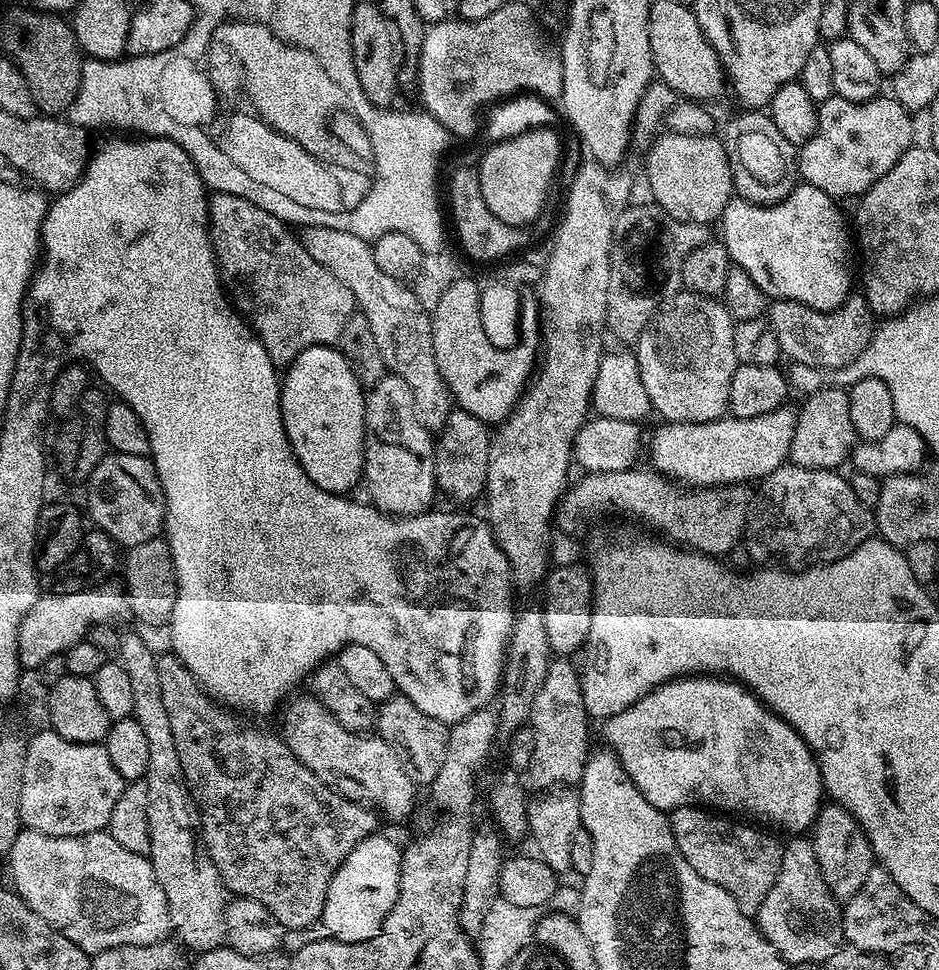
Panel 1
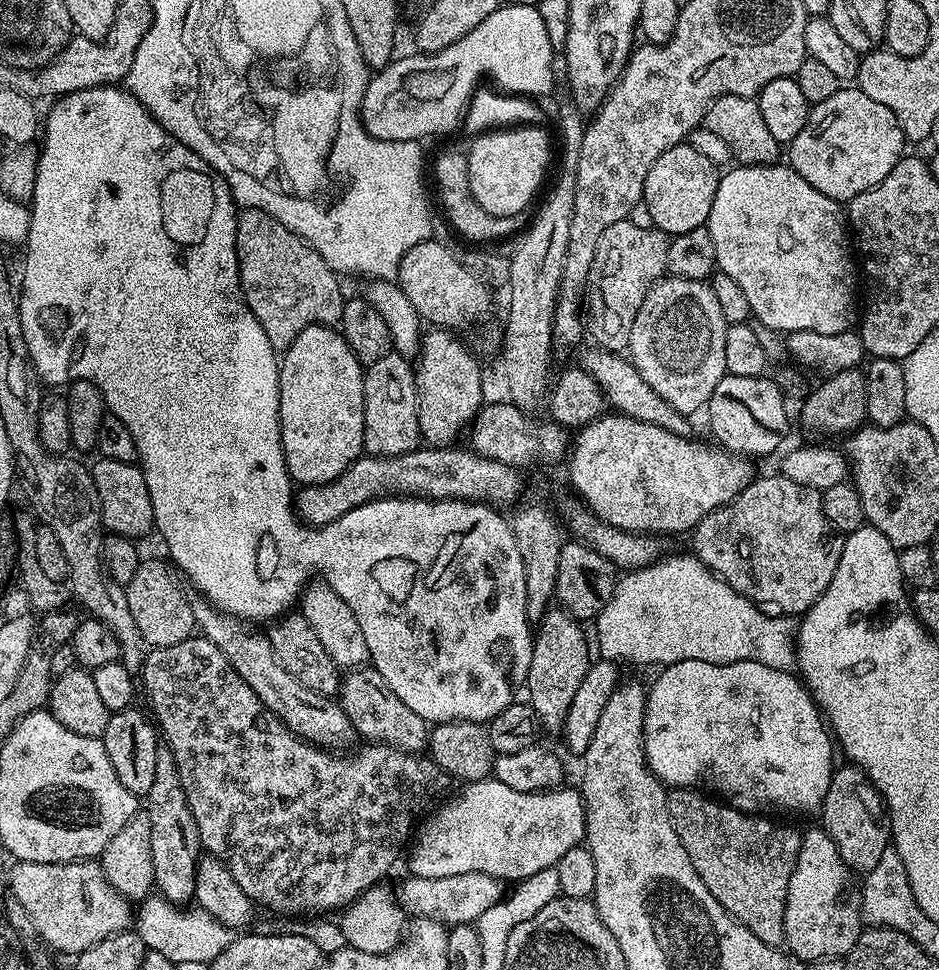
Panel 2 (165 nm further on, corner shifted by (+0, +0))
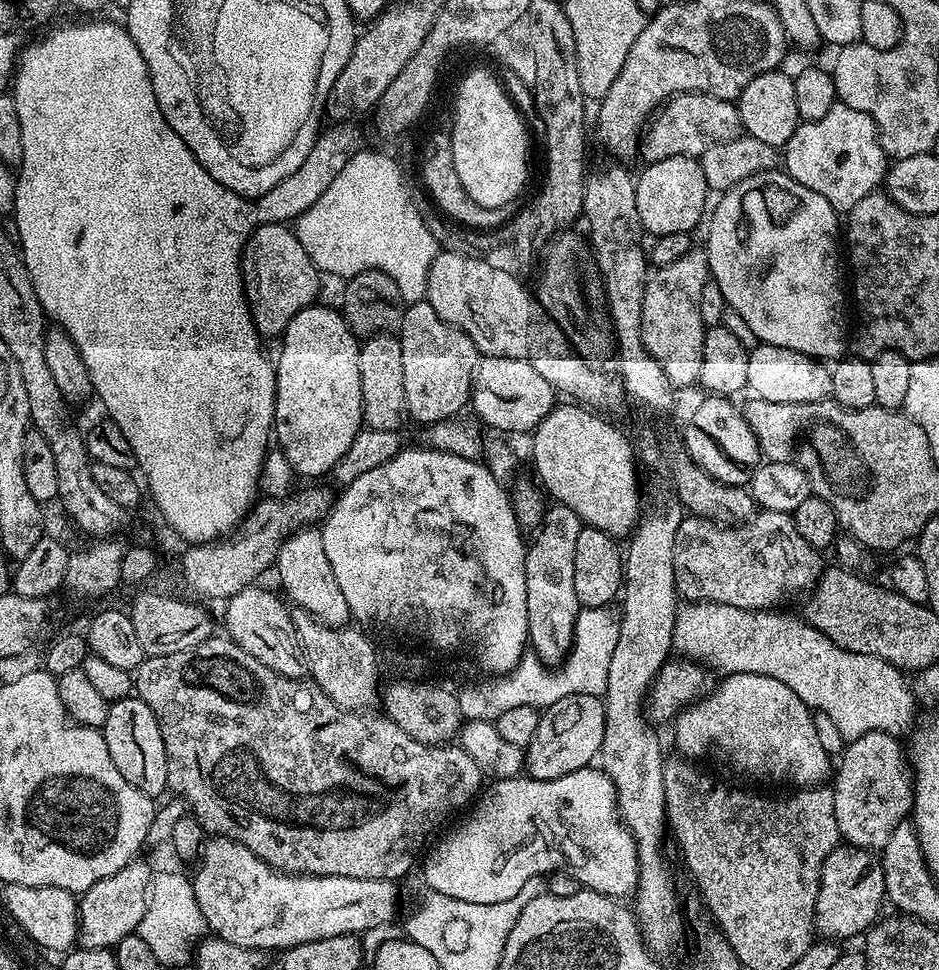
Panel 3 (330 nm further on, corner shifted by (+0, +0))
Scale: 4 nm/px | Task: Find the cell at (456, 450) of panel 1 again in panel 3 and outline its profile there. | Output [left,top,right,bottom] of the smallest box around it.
[398,299,482,426]

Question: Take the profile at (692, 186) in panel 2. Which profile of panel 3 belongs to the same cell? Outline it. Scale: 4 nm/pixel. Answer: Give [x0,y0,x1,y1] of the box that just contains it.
[635,156,710,237]

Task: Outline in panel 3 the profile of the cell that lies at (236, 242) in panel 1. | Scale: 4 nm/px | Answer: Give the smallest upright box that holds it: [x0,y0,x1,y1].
[240,222,321,337]

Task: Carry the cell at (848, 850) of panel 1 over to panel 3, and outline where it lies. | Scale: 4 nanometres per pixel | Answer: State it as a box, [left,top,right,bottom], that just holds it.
[830,732,912,850]

